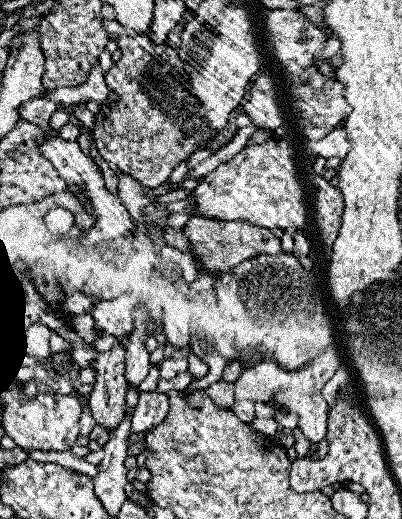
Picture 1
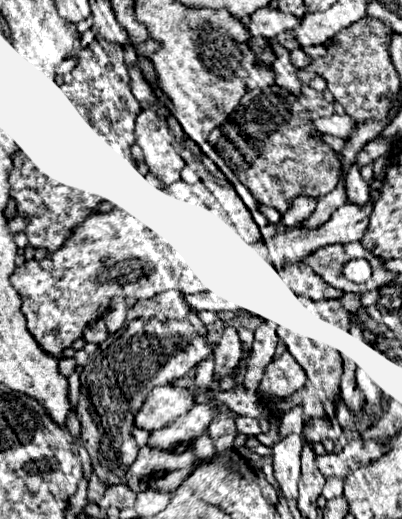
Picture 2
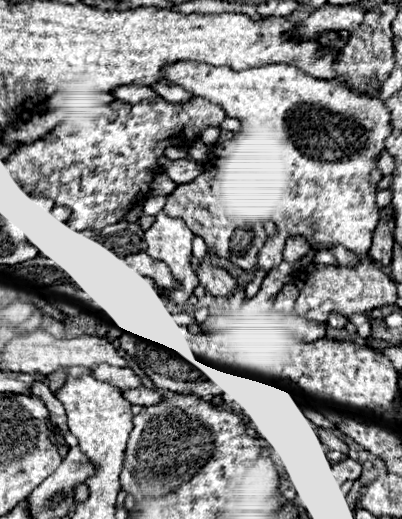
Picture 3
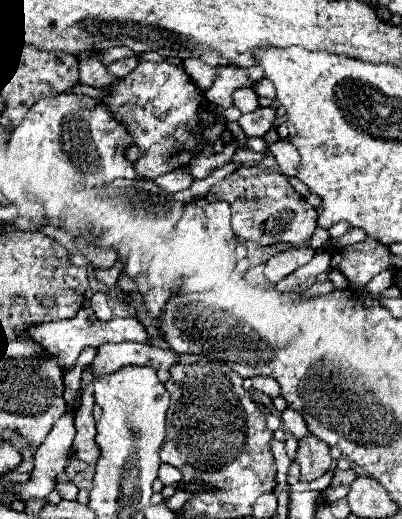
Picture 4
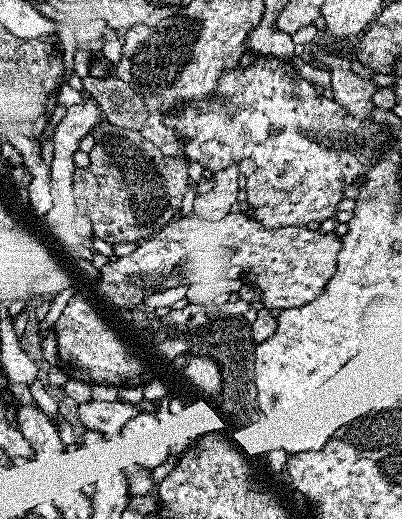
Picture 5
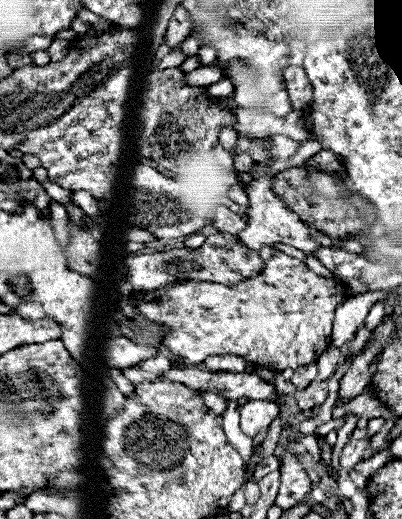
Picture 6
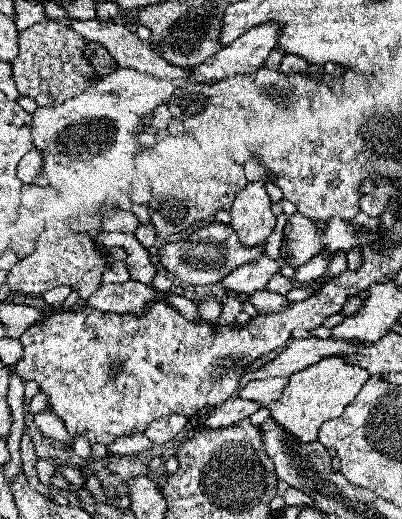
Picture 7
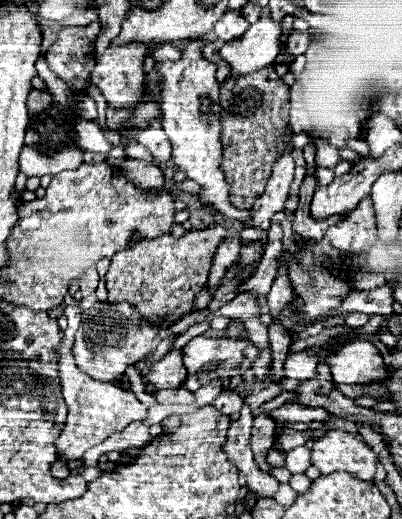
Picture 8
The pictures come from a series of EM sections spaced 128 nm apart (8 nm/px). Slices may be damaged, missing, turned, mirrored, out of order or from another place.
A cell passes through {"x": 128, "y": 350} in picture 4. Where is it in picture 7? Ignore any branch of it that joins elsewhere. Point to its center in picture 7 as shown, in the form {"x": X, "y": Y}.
{"x": 235, "y": 411}

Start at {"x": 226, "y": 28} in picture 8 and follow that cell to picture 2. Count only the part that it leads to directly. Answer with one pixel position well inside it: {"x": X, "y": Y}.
{"x": 286, "y": 76}

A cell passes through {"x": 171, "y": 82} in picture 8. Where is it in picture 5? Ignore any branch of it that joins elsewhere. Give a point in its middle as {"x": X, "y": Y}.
{"x": 181, "y": 59}

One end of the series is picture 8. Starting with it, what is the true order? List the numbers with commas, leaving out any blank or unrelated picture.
8, 1, 2, 5, 6, 7, 3, 4

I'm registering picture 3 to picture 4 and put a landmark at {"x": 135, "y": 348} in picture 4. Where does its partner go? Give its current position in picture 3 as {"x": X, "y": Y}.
{"x": 103, "y": 385}

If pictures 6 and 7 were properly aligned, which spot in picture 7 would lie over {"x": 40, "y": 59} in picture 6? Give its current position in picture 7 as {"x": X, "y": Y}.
{"x": 352, "y": 86}

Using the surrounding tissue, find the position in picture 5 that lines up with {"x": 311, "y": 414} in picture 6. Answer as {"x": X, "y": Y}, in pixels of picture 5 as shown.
{"x": 67, "y": 440}

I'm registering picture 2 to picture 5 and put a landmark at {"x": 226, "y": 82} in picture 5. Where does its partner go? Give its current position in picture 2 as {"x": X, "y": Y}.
{"x": 150, "y": 69}

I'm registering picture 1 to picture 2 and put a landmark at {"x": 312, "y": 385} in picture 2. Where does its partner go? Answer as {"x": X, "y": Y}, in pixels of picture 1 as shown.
{"x": 110, "y": 324}

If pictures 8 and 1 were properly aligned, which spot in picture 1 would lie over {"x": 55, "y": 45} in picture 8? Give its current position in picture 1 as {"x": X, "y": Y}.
{"x": 310, "y": 31}

